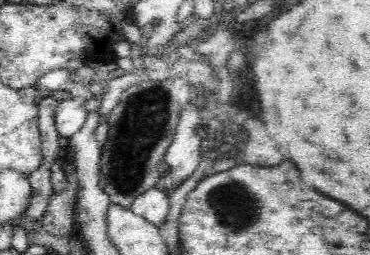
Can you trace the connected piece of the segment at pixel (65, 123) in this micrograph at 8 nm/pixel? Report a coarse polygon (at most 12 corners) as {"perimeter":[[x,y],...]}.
{"perimeter":[[81,97],[58,101],[55,127],[64,141],[84,126]]}

